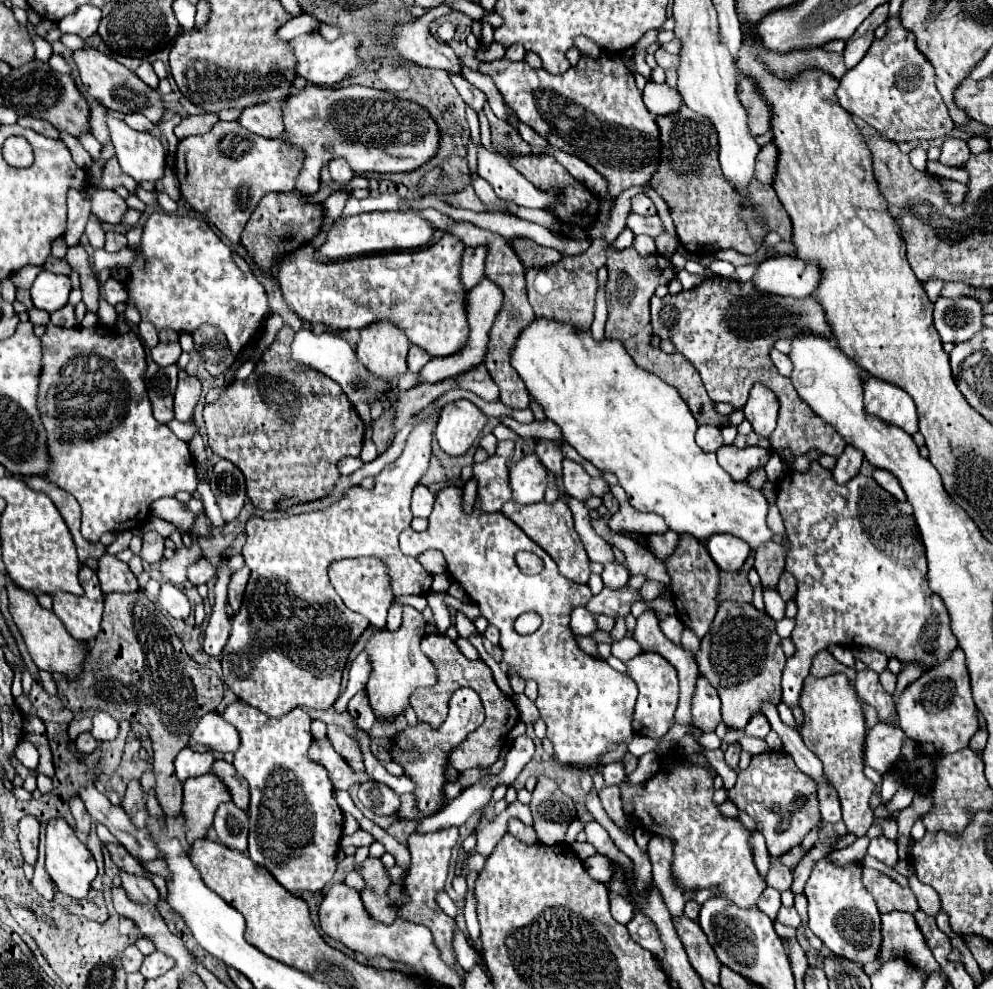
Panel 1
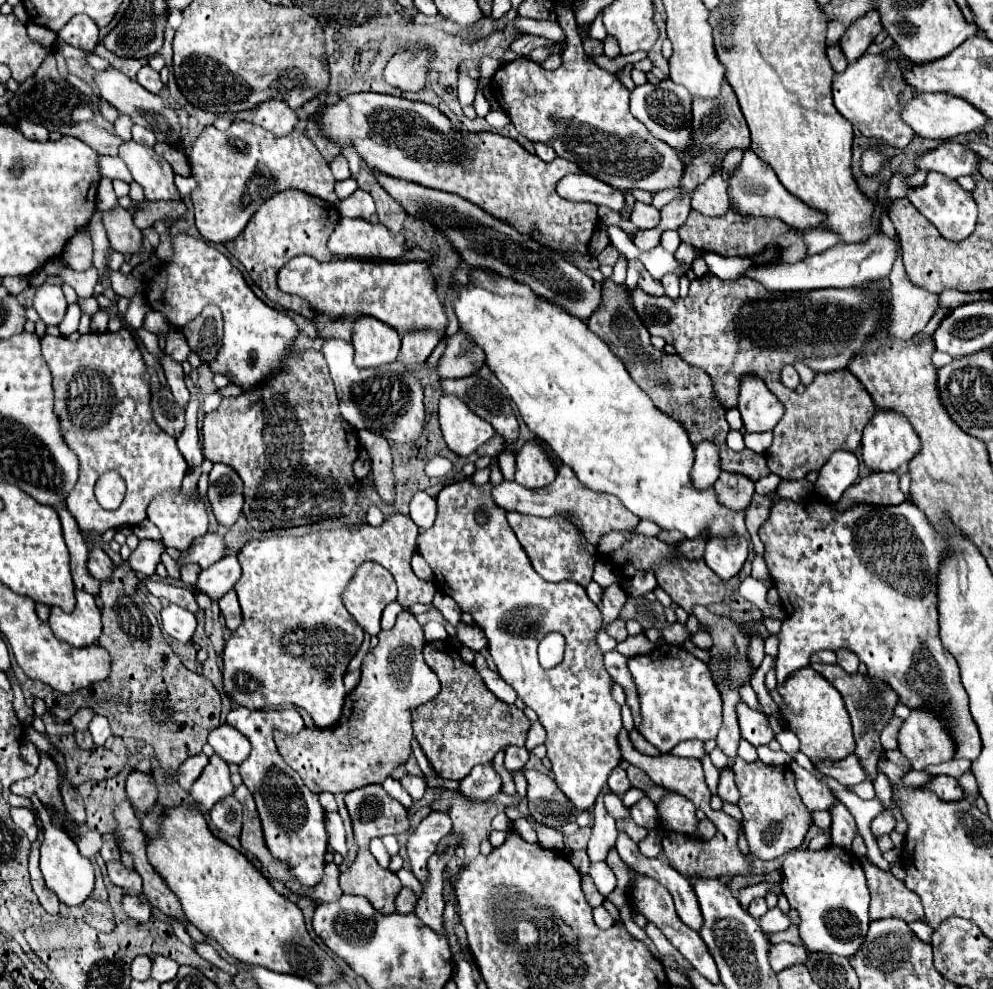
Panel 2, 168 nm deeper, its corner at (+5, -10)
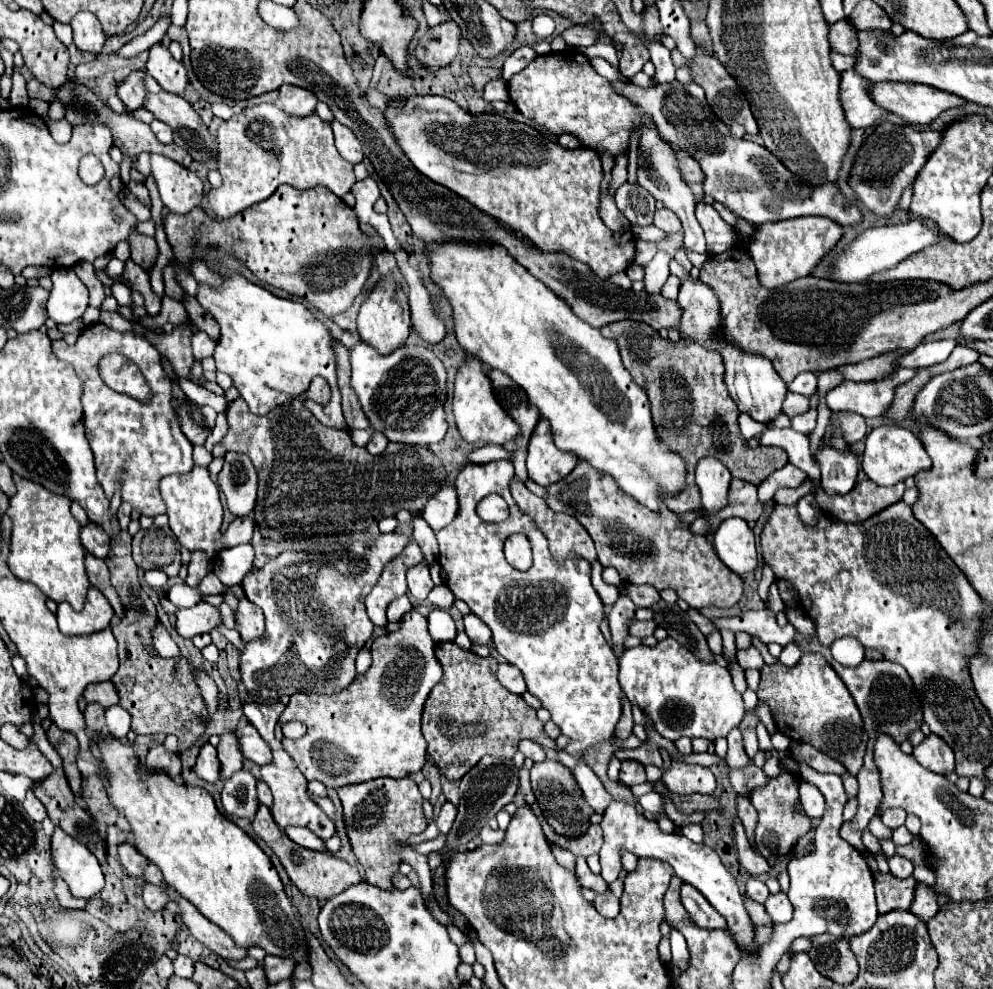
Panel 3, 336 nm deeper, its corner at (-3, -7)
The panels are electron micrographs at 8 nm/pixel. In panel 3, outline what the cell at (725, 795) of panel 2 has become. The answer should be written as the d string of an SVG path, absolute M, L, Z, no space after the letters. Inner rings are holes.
M742 795L736 797L736 805L738 805L738 817L740 817L742 825L744 825L746 837L750 841L750 845L754 845L754 829L756 829L756 821L758 821L756 809L754 809L752 801L748 797L742 797Z

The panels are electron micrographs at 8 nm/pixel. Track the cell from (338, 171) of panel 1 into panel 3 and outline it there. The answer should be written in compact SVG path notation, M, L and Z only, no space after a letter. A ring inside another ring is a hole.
M338 121L332 123L332 129L334 129L334 137L336 137L336 149L340 151L340 155L346 161L350 161L352 165L360 163L364 159L364 151L362 151L360 141L354 137L354 133Z

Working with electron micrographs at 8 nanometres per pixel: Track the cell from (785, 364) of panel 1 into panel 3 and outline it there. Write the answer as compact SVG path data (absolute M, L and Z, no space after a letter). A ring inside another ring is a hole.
M800 373L790 385L788 385L788 389L790 391L794 391L794 393L800 393L800 395L804 395L804 397L812 397L814 393L816 393L816 389L818 389L818 379L816 379L816 375L814 373Z

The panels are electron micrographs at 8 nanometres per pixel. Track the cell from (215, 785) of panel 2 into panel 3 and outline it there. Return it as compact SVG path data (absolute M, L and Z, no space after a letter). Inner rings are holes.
M224 731L220 735L220 743L218 743L218 759L222 763L222 781L228 779L232 773L242 769L242 753L236 741L236 731Z

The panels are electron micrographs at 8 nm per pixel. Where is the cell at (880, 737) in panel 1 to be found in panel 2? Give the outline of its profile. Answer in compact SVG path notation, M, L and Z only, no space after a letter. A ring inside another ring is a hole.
M854 754L846 756L844 760L838 760L838 762L822 760L816 764L816 768L822 774L838 780L844 786L854 786L854 784L860 784L862 780L868 780L868 772L864 772L864 764L860 764L860 758Z

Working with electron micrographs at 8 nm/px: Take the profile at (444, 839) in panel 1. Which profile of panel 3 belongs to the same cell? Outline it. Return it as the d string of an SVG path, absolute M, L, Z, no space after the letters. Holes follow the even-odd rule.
M446 801L446 803L442 805L438 817L436 817L436 823L438 823L440 833L448 833L450 827L452 827L452 823L454 823L454 819L456 819L456 805L452 805L452 803Z

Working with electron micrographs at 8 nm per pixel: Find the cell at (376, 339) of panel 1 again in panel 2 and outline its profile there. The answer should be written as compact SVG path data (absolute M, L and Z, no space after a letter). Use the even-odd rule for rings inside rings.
M364 316L354 322L352 346L356 350L354 364L360 368L378 368L396 362L400 352L400 334L384 322Z

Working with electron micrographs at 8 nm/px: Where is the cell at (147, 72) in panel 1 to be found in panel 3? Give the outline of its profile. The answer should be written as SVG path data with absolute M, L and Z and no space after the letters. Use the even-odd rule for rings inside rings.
M156 43L150 49L150 59L146 65L148 73L162 85L164 91L174 93L174 95L182 95L186 85L188 85L188 73L186 67L176 61L170 51L166 47L162 47L162 43Z

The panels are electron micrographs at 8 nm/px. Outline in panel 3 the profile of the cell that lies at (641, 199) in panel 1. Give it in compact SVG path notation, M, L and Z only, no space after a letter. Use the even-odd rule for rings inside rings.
M662 207L662 209L656 211L656 215L654 215L654 225L660 227L662 231L666 231L666 233L678 233L678 231L682 229L682 223L680 223L680 219L676 217L676 213L668 211L666 207Z

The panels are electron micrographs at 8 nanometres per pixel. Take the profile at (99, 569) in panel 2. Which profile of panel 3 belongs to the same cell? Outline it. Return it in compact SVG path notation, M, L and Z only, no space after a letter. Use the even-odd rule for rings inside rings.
M92 521L88 525L84 525L80 531L80 539L88 553L92 553L100 559L106 559L106 555L110 551L110 537L102 531L100 525L96 525Z

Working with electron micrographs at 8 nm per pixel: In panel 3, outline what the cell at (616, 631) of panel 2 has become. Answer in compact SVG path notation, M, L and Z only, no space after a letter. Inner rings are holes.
M634 621L630 633L636 637L648 637L654 633L654 629L656 629L656 621Z

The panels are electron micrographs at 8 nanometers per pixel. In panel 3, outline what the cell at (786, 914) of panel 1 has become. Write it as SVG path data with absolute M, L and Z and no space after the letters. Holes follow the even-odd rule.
M782 891L770 895L768 901L764 903L764 909L768 911L768 915L772 917L774 923L786 923L792 919L792 903L786 897L786 893L782 893Z

